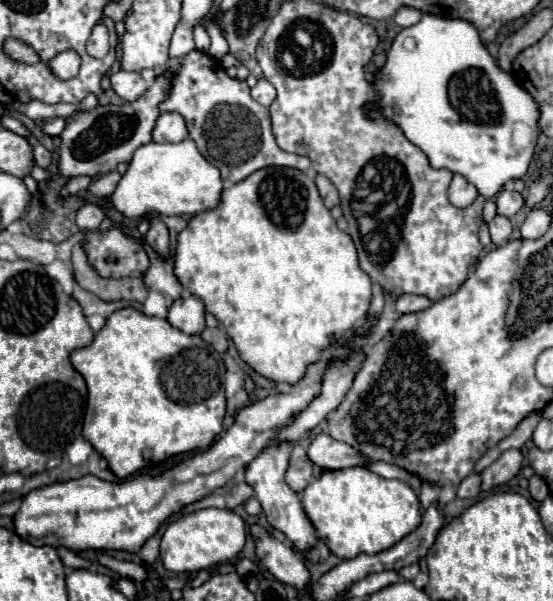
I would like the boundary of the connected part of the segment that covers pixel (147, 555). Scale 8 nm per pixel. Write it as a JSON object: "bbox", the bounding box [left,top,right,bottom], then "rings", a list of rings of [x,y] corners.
{"bbox":[140,524,166,564],"rings":[[[166,524],[156,532],[156,536],[152,536],[148,542],[146,542],[146,546],[140,550],[140,560],[142,562],[146,562],[146,564],[152,564],[152,562],[156,562],[156,558],[158,558],[158,544],[160,544],[160,534],[164,532],[164,528],[166,528]]]}

